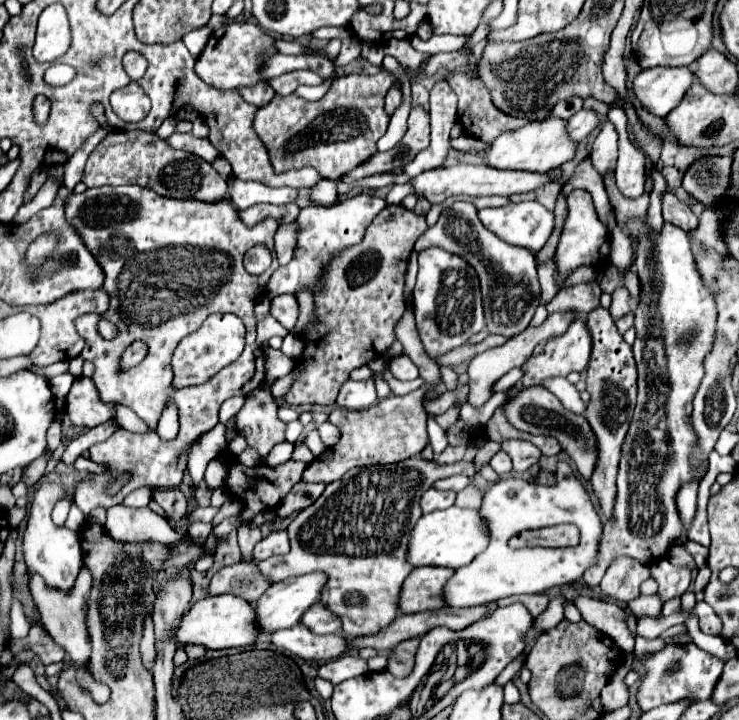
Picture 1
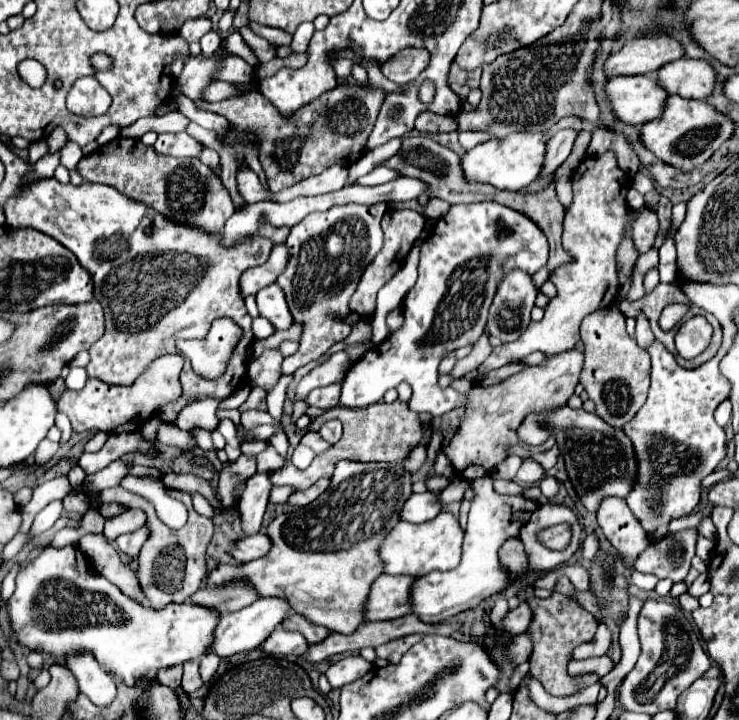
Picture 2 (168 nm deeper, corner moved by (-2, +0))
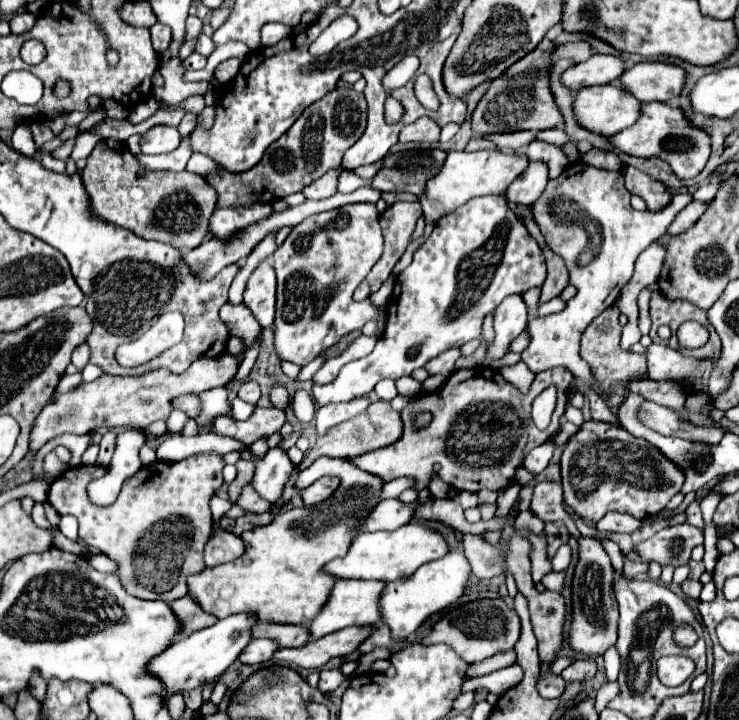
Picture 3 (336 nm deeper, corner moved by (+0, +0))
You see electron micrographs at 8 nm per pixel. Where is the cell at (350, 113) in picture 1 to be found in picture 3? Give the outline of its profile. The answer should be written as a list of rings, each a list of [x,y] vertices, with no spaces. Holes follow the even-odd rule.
[[[337,87],[323,99],[315,101],[291,125],[279,141],[269,145],[265,157],[248,171],[230,173],[217,163],[217,171],[203,175],[203,179],[217,191],[219,207],[249,207],[253,203],[273,203],[281,197],[297,193],[325,175],[329,169],[341,165],[343,153],[359,141],[367,125],[367,103],[363,93],[351,87]]]

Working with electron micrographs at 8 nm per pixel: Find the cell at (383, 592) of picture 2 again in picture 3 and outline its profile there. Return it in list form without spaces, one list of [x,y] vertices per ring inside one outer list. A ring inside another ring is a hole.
[[[337,581],[333,585],[333,593],[329,595],[329,601],[321,607],[321,613],[311,621],[309,625],[309,633],[313,639],[319,639],[323,635],[329,635],[333,631],[339,631],[339,629],[345,629],[345,627],[351,627],[351,625],[369,625],[373,621],[379,621],[379,607],[377,607],[377,599],[379,599],[379,593],[383,589],[385,583],[381,581]]]

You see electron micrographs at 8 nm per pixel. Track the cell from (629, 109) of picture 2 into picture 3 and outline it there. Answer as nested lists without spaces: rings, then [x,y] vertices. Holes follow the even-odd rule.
[[[607,83],[607,85],[599,85],[599,87],[581,89],[573,101],[573,115],[575,115],[575,123],[579,127],[583,127],[595,135],[601,135],[601,137],[611,137],[637,121],[637,117],[641,115],[641,103],[635,97],[623,93],[619,85]]]

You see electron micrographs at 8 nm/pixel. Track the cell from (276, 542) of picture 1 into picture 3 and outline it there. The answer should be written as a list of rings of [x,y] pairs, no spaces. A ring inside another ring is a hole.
[[[215,529],[213,535],[209,537],[205,545],[205,565],[207,567],[217,567],[221,563],[229,563],[245,553],[245,545],[241,537],[225,531],[225,529]]]

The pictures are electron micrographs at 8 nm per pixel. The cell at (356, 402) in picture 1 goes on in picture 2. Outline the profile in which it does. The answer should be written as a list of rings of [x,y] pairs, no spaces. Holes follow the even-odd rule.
[[[495,201],[453,205],[449,213],[441,217],[437,225],[433,225],[431,235],[423,243],[421,261],[419,261],[419,279],[403,301],[403,313],[405,313],[403,327],[391,333],[381,345],[365,353],[363,359],[355,361],[355,365],[349,369],[341,385],[341,405],[359,409],[371,403],[379,403],[387,389],[397,387],[401,381],[407,381],[413,387],[413,397],[409,399],[409,407],[417,413],[431,413],[433,417],[439,417],[451,409],[467,407],[467,395],[457,392],[452,387],[441,388],[437,385],[437,367],[441,359],[463,345],[469,343],[473,345],[483,335],[489,305],[495,297],[497,285],[505,275],[505,271],[521,269],[533,275],[537,269],[541,269],[547,263],[547,253],[549,253],[549,245],[547,239],[543,237],[543,231],[535,225],[535,221],[531,221],[523,213],[499,205]]]

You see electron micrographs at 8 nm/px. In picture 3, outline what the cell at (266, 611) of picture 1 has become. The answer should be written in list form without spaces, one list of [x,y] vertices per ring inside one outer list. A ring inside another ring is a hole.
[[[239,613],[239,615],[221,619],[211,627],[195,631],[189,637],[185,635],[185,637],[177,639],[173,645],[169,645],[169,649],[165,649],[157,657],[153,657],[153,661],[149,661],[149,665],[147,665],[147,673],[157,677],[161,681],[161,685],[165,685],[167,695],[193,691],[205,683],[213,683],[239,657],[239,653],[251,641],[253,623],[257,623],[255,615]]]

